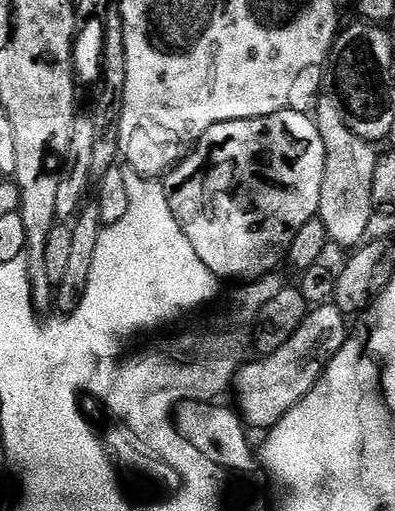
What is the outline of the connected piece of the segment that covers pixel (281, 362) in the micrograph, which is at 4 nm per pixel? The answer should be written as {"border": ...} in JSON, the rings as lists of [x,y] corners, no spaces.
{"border":[[[329,301],[313,306],[309,310],[308,316],[302,321],[302,325],[298,325],[294,337],[290,337],[290,341],[286,341],[286,345],[282,345],[282,349],[274,349],[274,353],[253,358],[253,363],[245,362],[237,370],[234,380],[234,391],[236,387],[234,407],[249,428],[270,429],[278,421],[282,421],[285,413],[294,409],[294,405],[298,405],[298,401],[302,401],[302,397],[306,397],[306,393],[310,393],[310,389],[327,369],[328,362],[336,356],[338,349],[342,349],[344,340],[350,334],[350,327],[344,323],[347,323],[346,316],[337,309],[335,302]]]}

